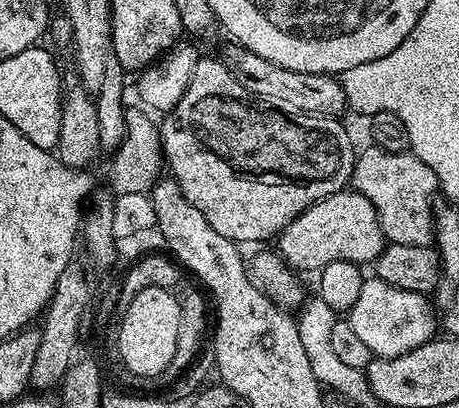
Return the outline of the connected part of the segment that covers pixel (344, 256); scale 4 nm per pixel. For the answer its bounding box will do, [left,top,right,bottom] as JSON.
[275,189,387,273]

